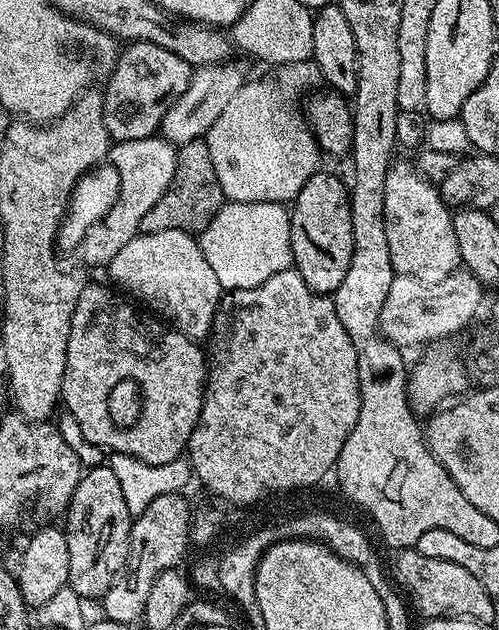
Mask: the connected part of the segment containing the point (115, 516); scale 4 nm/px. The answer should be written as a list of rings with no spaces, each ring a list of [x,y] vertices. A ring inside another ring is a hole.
[[[108,464],[93,466],[81,473],[80,483],[66,511],[67,518],[68,523],[63,523],[62,526],[66,536],[68,559],[70,560],[67,587],[73,590],[81,600],[103,599],[104,594],[110,588],[110,584],[114,584],[114,580],[123,570],[128,559],[128,545],[130,544],[133,519],[133,514],[126,506],[125,497],[122,496],[121,485],[118,484],[118,479]]]

